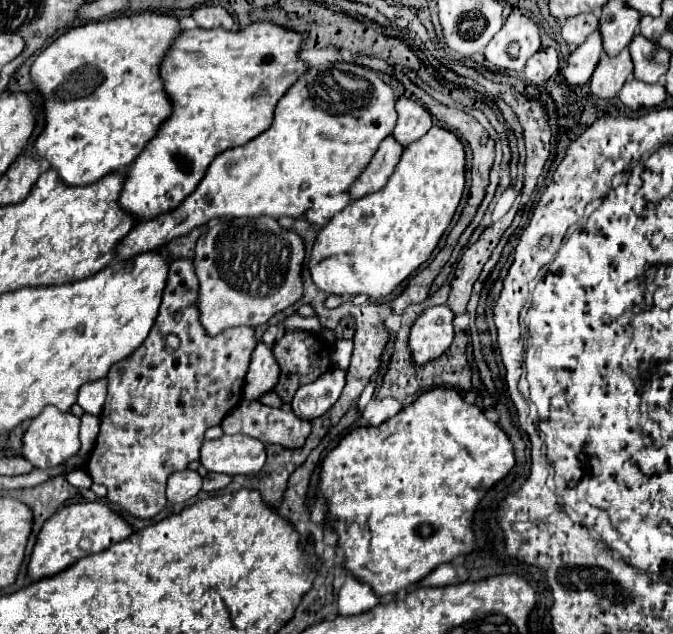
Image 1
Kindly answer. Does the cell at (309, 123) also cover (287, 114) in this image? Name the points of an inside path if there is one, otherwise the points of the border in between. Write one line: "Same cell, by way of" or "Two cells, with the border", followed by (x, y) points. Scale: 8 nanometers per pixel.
Same cell, by way of (303, 114)

